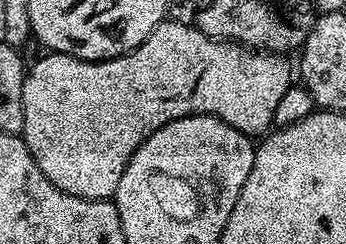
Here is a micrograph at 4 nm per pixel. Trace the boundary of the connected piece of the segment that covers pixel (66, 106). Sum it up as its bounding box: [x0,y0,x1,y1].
[22,20,290,199]

